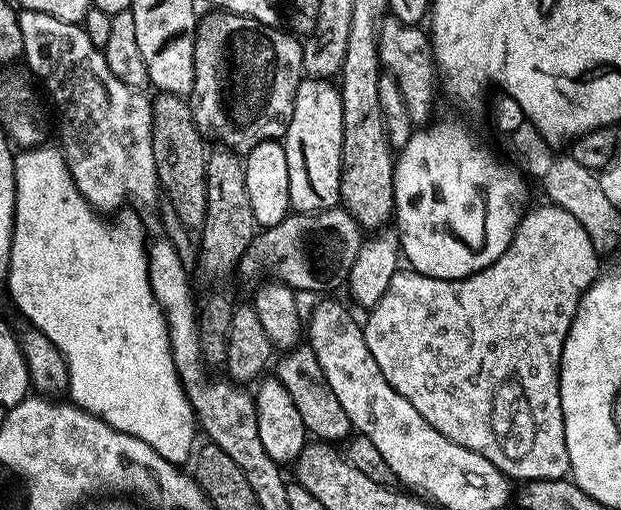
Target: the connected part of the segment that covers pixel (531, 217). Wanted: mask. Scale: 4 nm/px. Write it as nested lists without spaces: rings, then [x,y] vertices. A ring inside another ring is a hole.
[[[543,205],[531,209],[519,222],[504,256],[480,272],[466,278],[433,278],[409,268],[397,270],[388,283],[388,292],[367,313],[370,315],[364,318],[362,328],[368,352],[394,391],[404,396],[436,432],[484,456],[511,480],[565,478],[570,474],[562,408],[538,410],[536,420],[522,376],[506,374],[506,370],[512,366],[514,344],[530,342],[530,338],[538,338],[538,332],[568,336],[580,300],[600,273],[600,254],[584,224],[562,207]],[[542,426],[546,432],[538,438]]]

